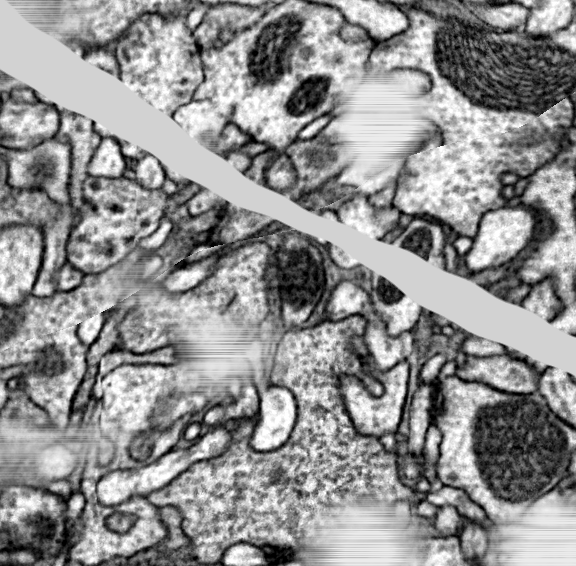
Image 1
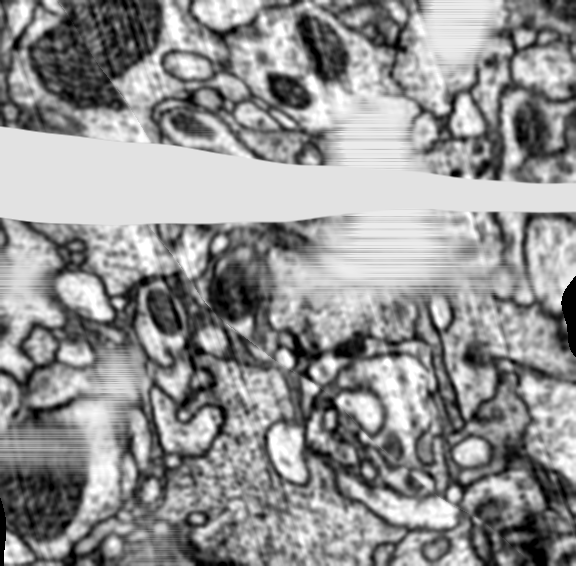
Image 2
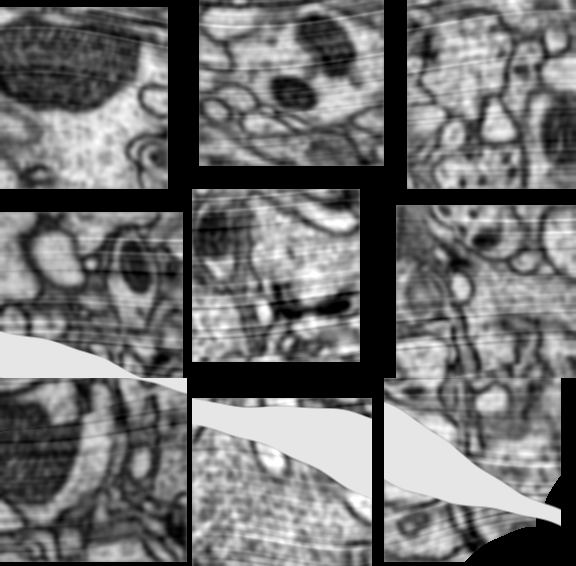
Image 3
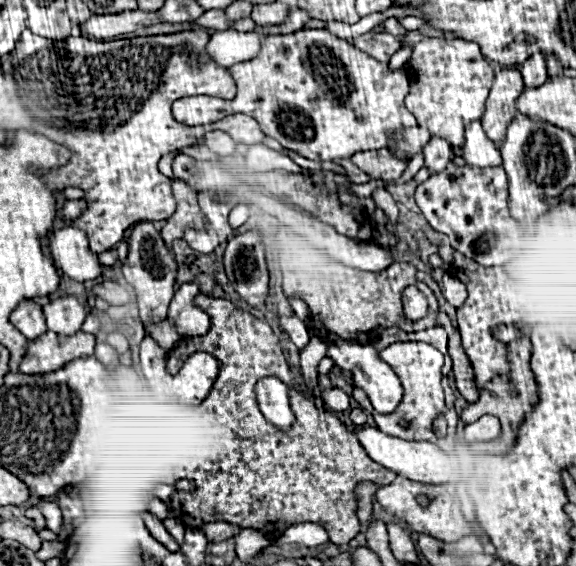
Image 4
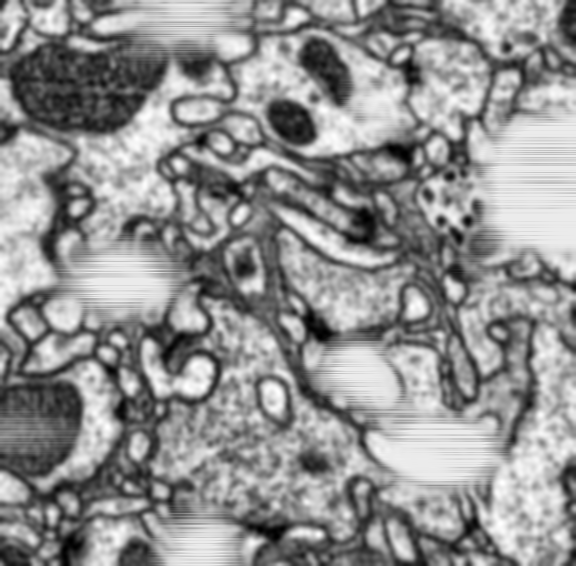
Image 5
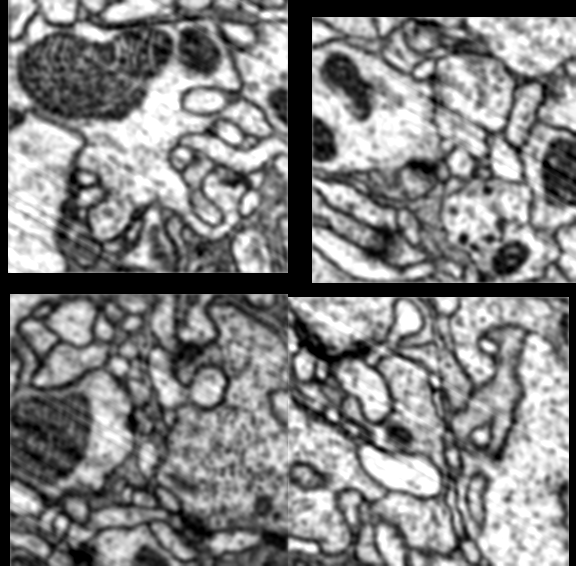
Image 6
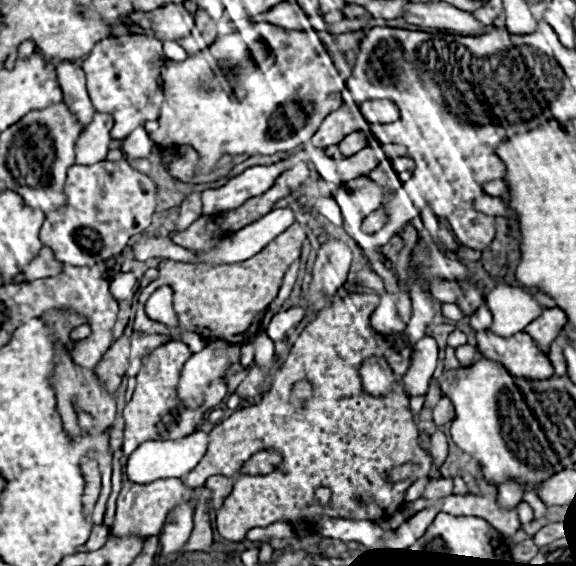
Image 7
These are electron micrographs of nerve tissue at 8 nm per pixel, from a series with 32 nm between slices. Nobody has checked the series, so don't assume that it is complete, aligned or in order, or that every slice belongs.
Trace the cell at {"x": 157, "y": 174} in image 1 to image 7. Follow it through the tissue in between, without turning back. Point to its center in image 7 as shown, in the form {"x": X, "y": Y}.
{"x": 137, "y": 145}

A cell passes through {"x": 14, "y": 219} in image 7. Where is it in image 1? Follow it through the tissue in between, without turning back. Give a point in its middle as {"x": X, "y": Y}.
{"x": 12, "y": 260}

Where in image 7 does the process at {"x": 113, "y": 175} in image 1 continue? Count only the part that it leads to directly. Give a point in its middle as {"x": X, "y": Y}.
{"x": 92, "y": 147}

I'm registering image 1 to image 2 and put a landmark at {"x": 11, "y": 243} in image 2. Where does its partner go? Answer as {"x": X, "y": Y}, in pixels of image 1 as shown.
{"x": 572, "y": 175}

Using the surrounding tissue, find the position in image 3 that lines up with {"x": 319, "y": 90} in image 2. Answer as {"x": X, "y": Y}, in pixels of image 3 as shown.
{"x": 327, "y": 88}

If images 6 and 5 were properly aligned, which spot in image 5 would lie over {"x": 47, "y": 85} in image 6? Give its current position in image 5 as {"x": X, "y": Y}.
{"x": 40, "y": 95}

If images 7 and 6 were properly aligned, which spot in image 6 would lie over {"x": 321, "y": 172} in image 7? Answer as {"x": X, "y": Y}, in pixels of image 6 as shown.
{"x": 261, "y": 162}

